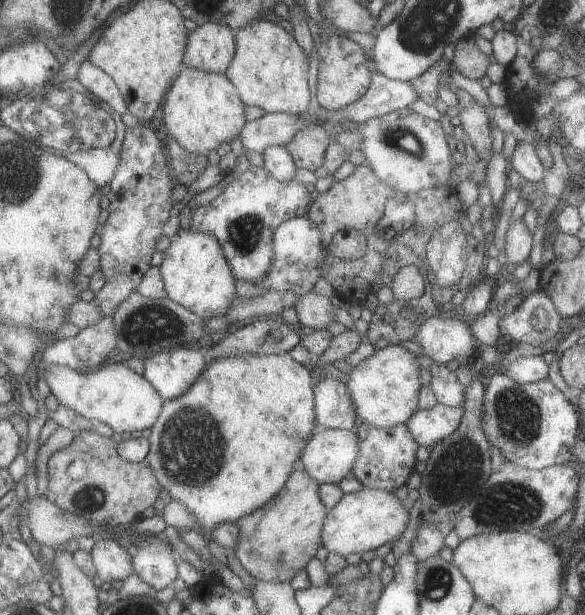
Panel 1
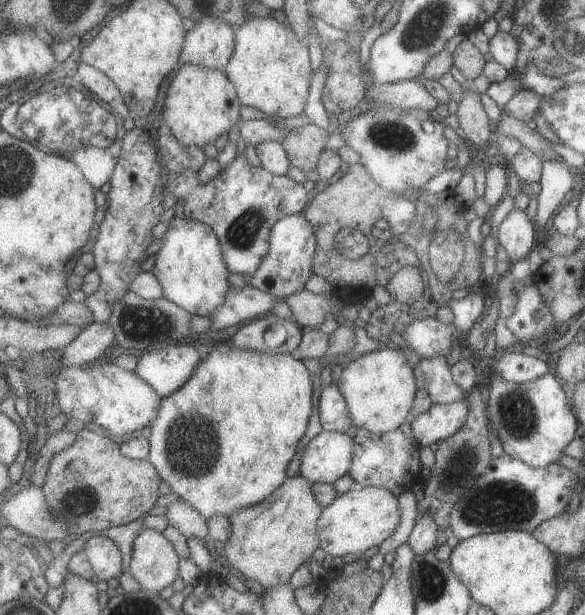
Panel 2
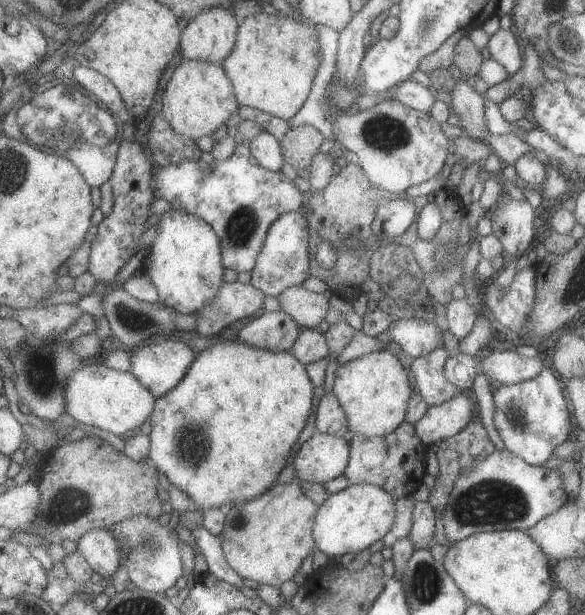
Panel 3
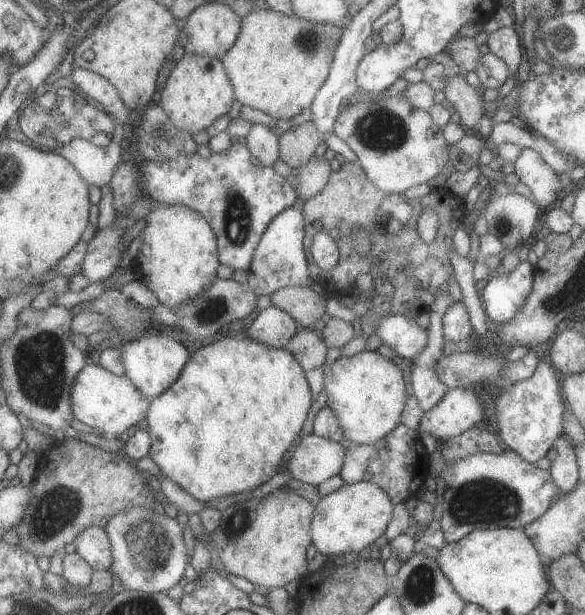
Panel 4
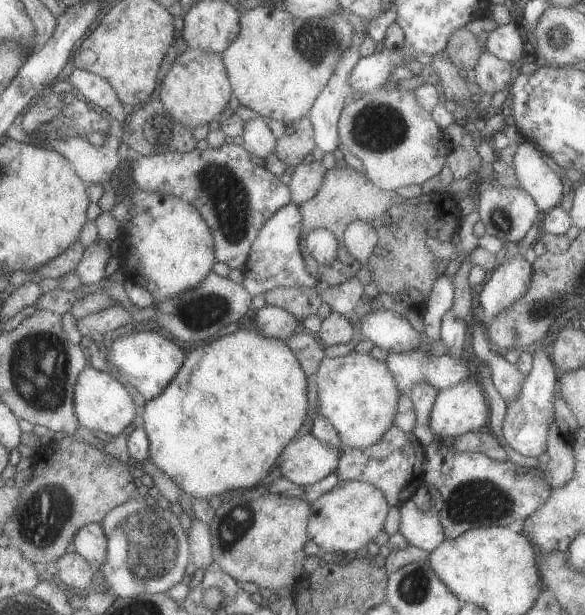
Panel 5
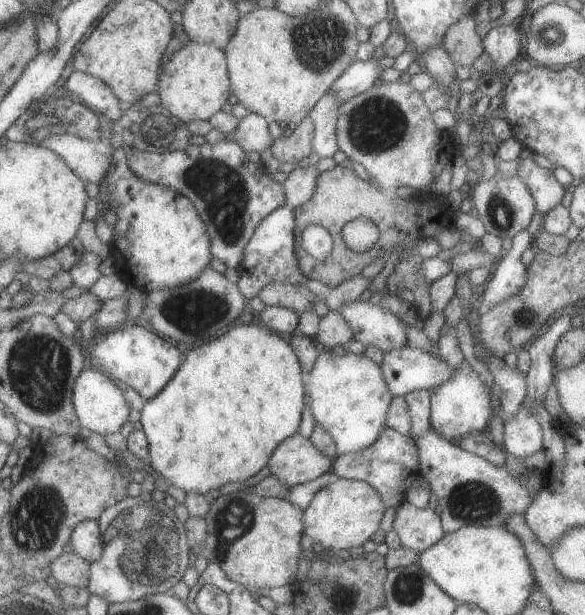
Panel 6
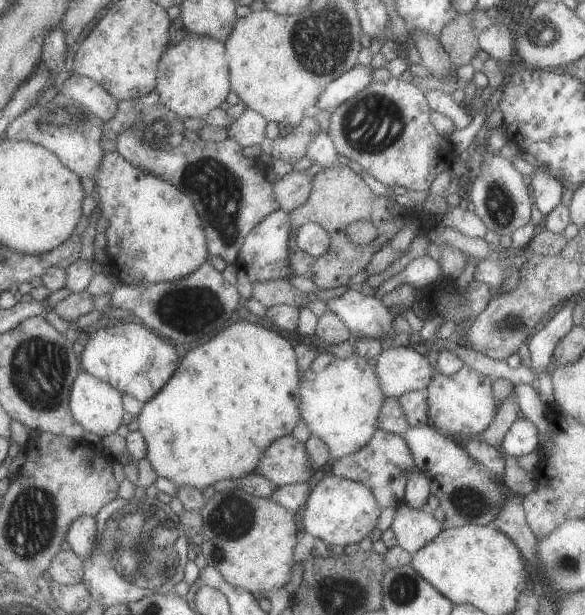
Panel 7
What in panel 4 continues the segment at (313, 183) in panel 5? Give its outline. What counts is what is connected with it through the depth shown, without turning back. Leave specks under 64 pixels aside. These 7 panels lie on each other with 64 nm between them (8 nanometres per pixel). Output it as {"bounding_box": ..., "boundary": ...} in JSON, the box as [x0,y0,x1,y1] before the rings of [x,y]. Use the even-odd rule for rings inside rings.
{"bounding_box":[296,155,331,203],"boundary":[[[315,155],[309,164],[302,167],[296,176],[299,180],[296,189],[301,198],[301,203],[325,190],[325,187],[329,184],[331,173],[331,162],[323,156]]]}

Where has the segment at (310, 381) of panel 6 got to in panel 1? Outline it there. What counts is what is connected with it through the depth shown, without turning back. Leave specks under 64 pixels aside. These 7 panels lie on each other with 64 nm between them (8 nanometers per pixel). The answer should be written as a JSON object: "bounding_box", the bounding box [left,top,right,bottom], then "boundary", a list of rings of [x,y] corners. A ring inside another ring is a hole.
{"bounding_box":[344,342,423,428],"boundary":[[[399,342],[377,349],[371,357],[359,366],[348,370],[344,368],[345,382],[348,384],[359,422],[367,421],[377,428],[389,428],[403,423],[420,408],[420,394],[423,386],[418,357]]]}

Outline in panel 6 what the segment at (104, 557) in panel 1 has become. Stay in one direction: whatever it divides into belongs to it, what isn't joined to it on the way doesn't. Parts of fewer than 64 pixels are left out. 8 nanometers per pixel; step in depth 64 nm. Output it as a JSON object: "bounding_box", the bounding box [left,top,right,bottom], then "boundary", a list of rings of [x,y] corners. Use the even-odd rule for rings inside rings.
{"bounding_box":[71,520,106,563],"boundary":[[[86,520],[79,523],[75,527],[71,543],[75,548],[74,552],[79,553],[90,563],[101,560],[106,550],[106,540],[99,521],[96,520]]]}

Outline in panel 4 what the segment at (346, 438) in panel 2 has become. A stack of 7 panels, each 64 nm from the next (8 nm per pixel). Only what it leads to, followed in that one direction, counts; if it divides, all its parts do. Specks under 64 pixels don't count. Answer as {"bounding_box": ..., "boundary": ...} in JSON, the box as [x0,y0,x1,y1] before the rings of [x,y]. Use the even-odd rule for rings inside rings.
{"bounding_box":[285,433,348,485],"boundary":[[[317,433],[301,437],[290,452],[285,468],[288,468],[292,478],[312,485],[321,483],[341,475],[348,455],[347,442],[333,440],[331,437],[320,437]]]}

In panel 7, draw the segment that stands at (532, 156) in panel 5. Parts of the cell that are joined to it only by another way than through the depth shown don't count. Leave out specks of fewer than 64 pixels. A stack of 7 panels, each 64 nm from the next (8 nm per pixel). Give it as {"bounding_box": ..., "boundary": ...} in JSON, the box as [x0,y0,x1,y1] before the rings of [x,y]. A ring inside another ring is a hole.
{"bounding_box":[527,168,563,217],"boundary":[[[537,168],[532,175],[529,175],[527,180],[532,200],[537,210],[544,217],[560,203],[563,184],[554,176],[551,176],[545,168]]]}

